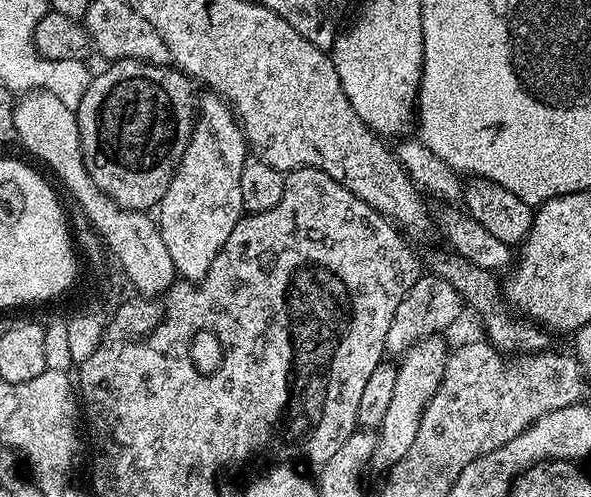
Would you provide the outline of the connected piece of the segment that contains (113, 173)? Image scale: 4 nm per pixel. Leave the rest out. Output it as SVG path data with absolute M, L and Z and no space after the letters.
M119 60L108 65L106 72L101 72L90 79L87 90L83 94L83 98L79 102L79 106L75 109L79 138L81 139L81 154L87 174L90 175L91 182L105 192L107 198L111 198L118 204L121 209L127 211L139 211L148 213L150 210L156 209L161 202L164 194L167 192L168 184L172 182L172 176L176 173L180 160L187 150L188 140L192 136L193 123L195 117L195 95L193 96L194 85L191 83L190 77L184 72L173 66L164 64L147 64L143 60Z

